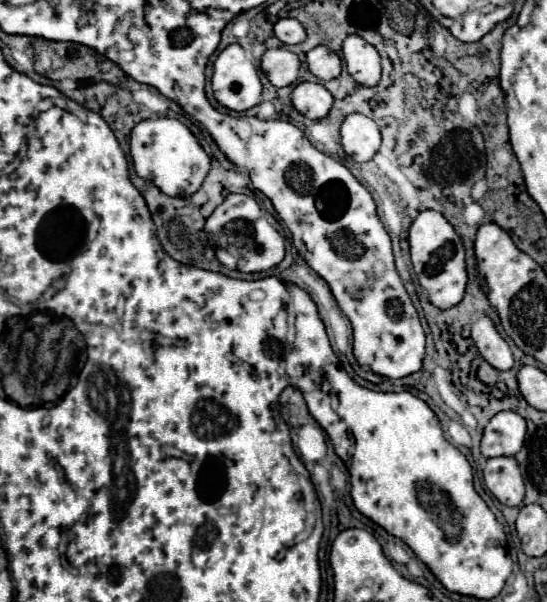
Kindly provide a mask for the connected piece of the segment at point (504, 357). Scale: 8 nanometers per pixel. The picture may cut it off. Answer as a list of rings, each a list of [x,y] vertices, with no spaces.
[[[483,315],[471,327],[471,339],[477,345],[481,357],[499,371],[509,371],[513,367],[513,355],[507,341],[497,333],[493,321]]]

